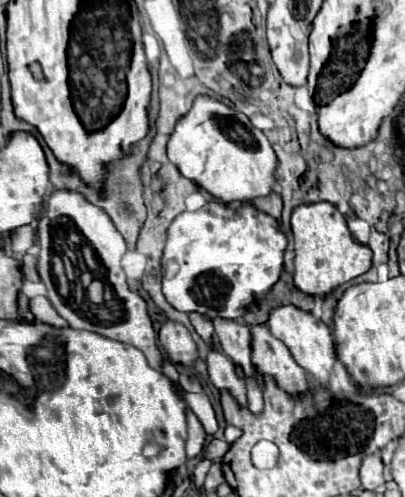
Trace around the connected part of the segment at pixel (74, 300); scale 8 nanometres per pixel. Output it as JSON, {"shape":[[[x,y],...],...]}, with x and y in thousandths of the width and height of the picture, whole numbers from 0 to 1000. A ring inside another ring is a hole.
{"shape":[[[128,384],[114,404],[114,425],[94,441],[94,481],[94,549],[143,634],[158,638],[178,662],[232,666],[346,702],[370,738],[395,746],[400,714],[385,698],[385,670],[360,630],[360,606],[316,581],[311,553],[296,533],[296,521],[311,509],[311,489],[262,425],[227,412],[193,384]],[[232,561],[257,569],[252,610],[227,610],[217,598],[217,577]]]}

